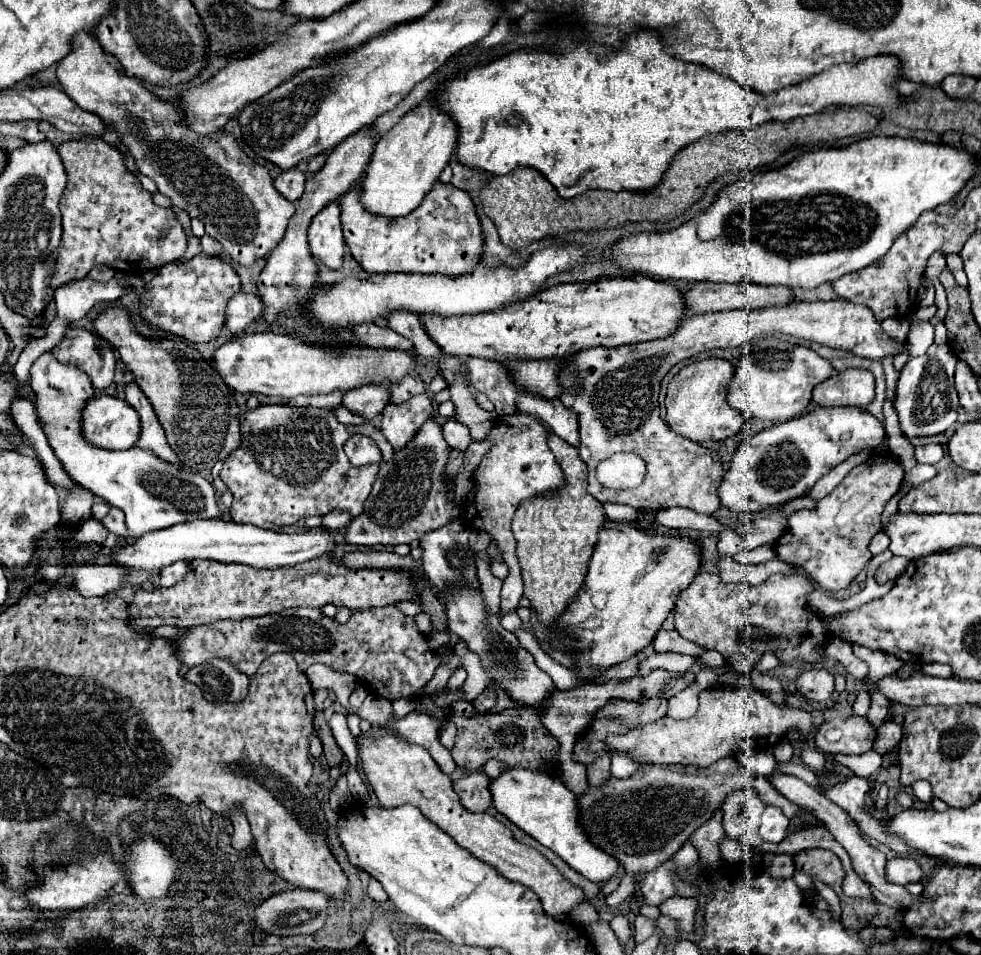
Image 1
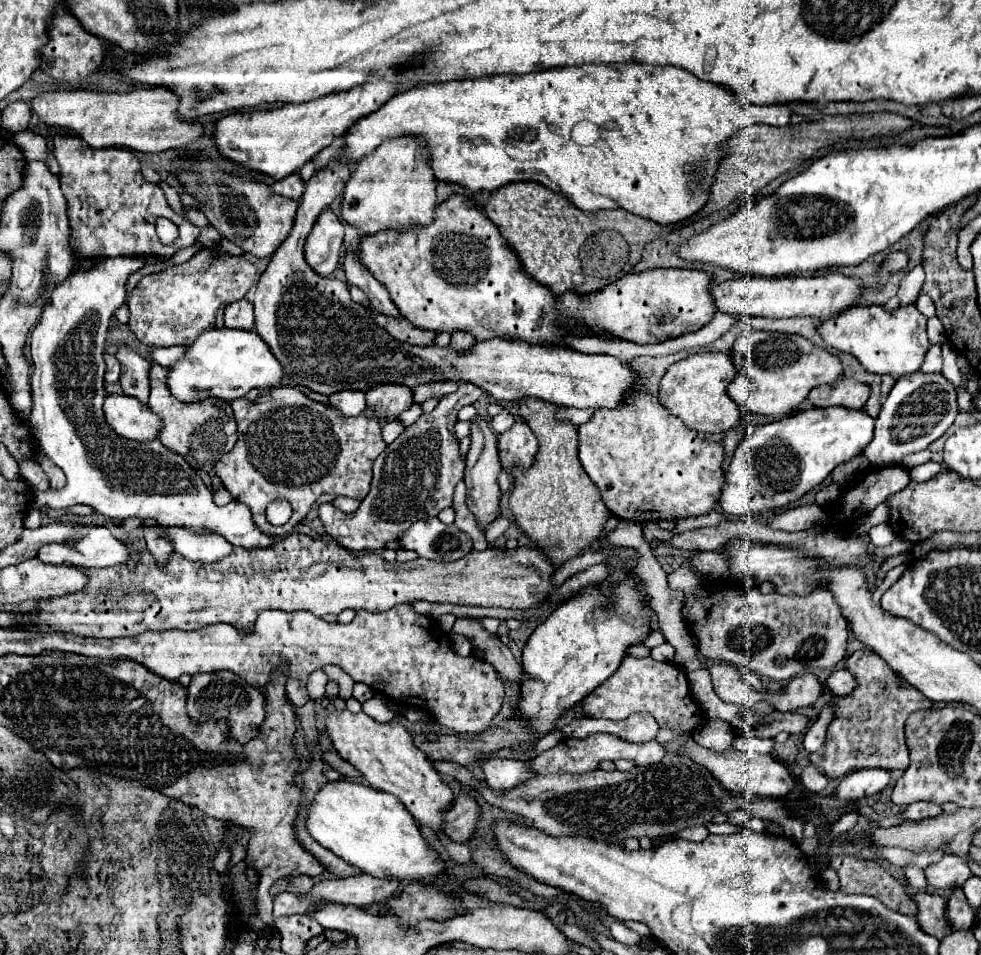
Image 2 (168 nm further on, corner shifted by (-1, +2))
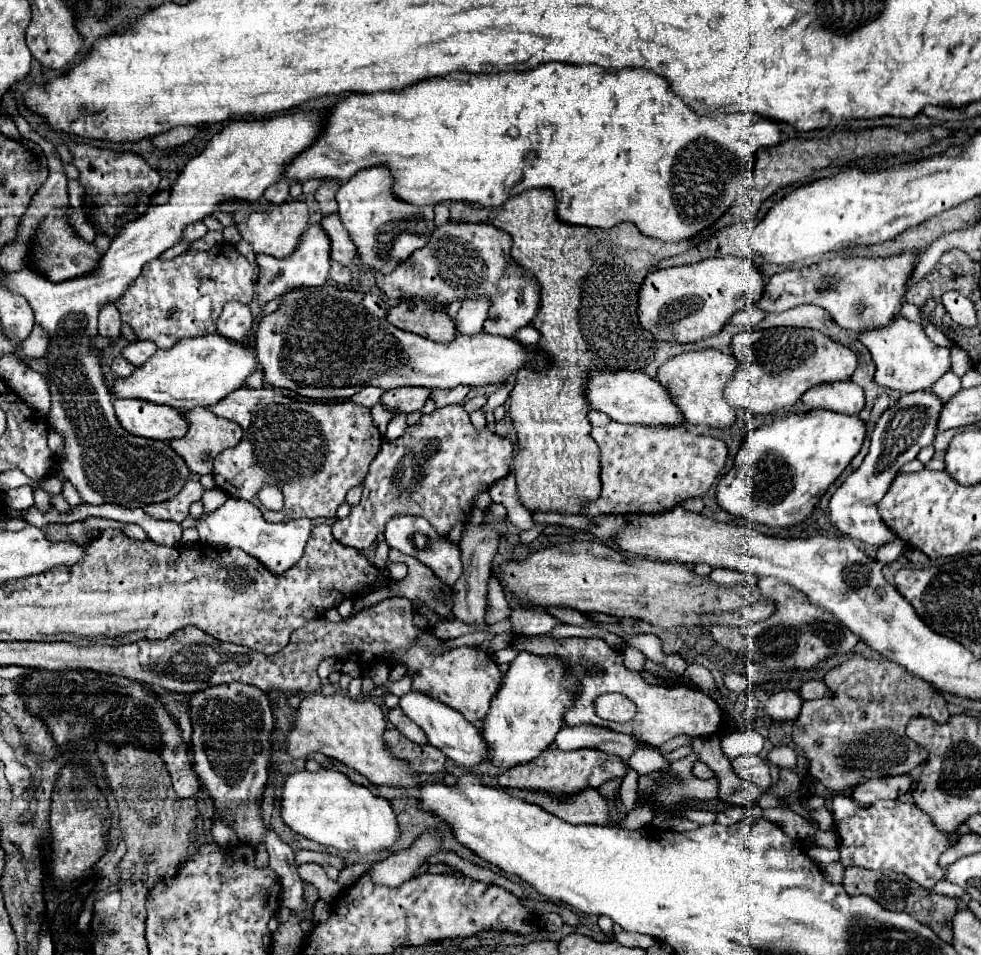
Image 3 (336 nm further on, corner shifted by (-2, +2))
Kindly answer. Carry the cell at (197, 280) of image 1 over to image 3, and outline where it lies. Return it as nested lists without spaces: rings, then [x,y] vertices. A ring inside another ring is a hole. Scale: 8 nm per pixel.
[[[218,244],[208,252],[202,250],[190,250],[182,256],[176,256],[172,260],[152,260],[148,262],[138,280],[126,288],[126,292],[114,302],[120,310],[122,322],[130,324],[140,340],[150,340],[158,348],[166,350],[172,348],[178,340],[190,338],[190,336],[206,336],[216,330],[216,318],[222,312],[224,304],[230,300],[238,300],[242,304],[250,304],[254,298],[254,278],[256,270],[254,266],[238,254],[238,250],[232,244]]]

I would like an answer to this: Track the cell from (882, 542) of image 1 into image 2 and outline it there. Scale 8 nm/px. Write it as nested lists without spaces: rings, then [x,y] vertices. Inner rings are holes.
[[[889,522],[873,526],[869,530],[869,536],[871,536],[871,544],[873,546],[887,546],[887,544],[891,544],[897,538],[897,534],[893,532],[893,528],[889,528]]]

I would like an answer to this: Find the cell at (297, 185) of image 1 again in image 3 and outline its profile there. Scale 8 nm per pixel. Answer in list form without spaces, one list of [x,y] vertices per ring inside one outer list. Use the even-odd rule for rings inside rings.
[[[278,180],[274,184],[270,184],[270,188],[266,188],[264,192],[264,198],[272,204],[282,204],[282,202],[288,202],[290,200],[290,194],[288,194],[288,180]]]

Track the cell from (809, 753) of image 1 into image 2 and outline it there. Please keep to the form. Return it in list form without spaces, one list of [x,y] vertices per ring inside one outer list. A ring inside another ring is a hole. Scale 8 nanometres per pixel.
[[[807,764],[801,768],[801,782],[807,788],[807,792],[821,792],[829,780],[813,764]]]

